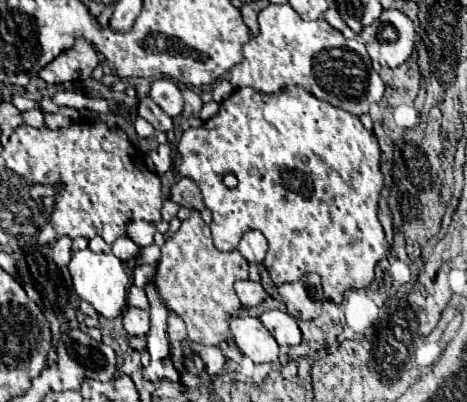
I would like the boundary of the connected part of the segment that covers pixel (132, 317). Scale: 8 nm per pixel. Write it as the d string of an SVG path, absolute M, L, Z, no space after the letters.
M127 308L123 312L123 328L129 336L145 336L149 332L149 314L141 308Z

